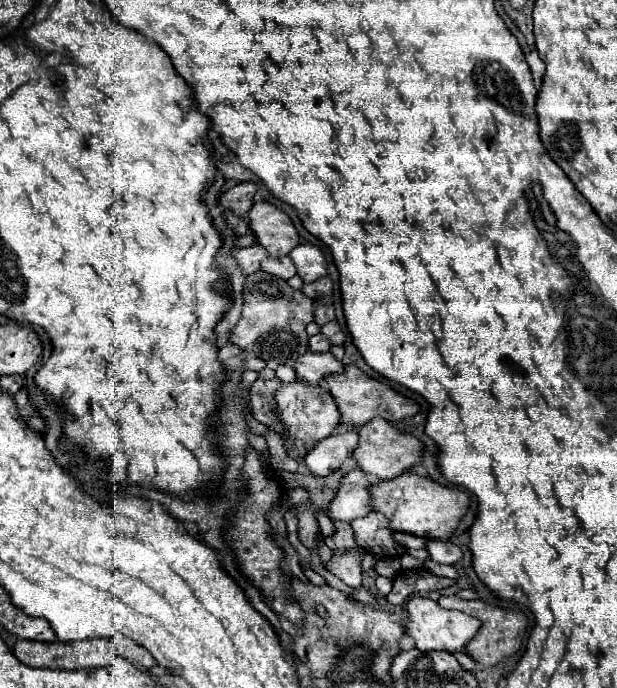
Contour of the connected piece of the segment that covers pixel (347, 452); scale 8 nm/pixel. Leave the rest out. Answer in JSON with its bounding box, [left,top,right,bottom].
[305,430,357,476]

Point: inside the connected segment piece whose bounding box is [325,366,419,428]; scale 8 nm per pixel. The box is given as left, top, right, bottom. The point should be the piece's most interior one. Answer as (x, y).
(360, 398)

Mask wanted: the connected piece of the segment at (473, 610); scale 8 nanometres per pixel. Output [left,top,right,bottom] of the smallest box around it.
[439,596,529,666]

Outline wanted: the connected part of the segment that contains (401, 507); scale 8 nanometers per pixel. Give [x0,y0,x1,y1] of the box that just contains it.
[371,472,471,540]

